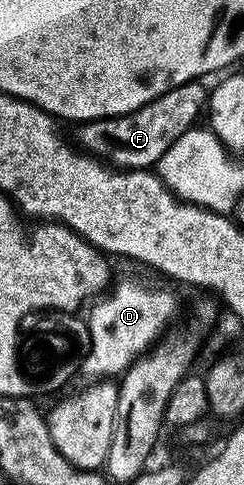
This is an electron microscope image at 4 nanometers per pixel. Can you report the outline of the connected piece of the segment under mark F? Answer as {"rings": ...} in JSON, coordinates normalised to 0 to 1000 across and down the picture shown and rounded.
{"rings":[[[811,165],[734,173],[668,198],[553,223],[529,235],[480,235],[467,243],[398,243],[385,252],[340,252],[311,262],[307,293],[328,307],[504,351],[586,351],[639,344],[643,332],[750,280],[750,272],[795,266],[807,241],[828,241],[848,219],[844,171]]]}

